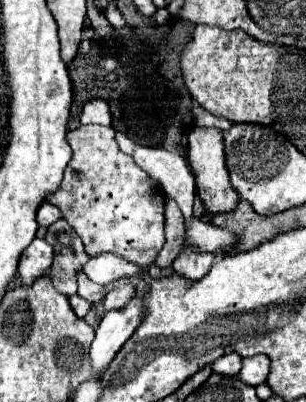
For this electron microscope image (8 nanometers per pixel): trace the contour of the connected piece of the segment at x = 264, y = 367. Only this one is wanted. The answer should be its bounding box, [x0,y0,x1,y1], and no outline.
[238,356,270,386]

